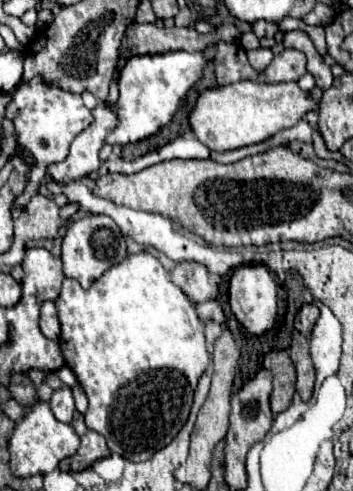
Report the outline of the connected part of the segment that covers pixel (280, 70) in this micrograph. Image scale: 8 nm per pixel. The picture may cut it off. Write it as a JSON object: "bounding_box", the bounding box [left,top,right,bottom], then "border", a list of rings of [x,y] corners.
{"bounding_box":[264,49,306,83],"border":[[[284,49],[280,55],[272,59],[264,77],[268,83],[282,81],[298,81],[306,73],[306,55],[298,49]]]}

